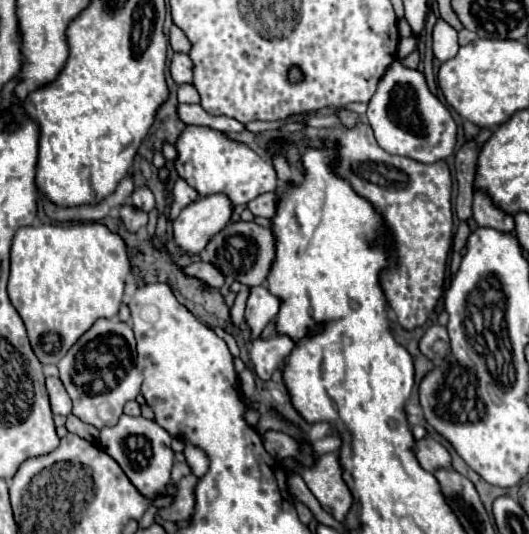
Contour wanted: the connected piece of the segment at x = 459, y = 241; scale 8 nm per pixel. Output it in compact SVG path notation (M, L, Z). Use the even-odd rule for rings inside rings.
M460 222L453 239L452 249L454 252L460 252L465 247L470 232L467 222Z

